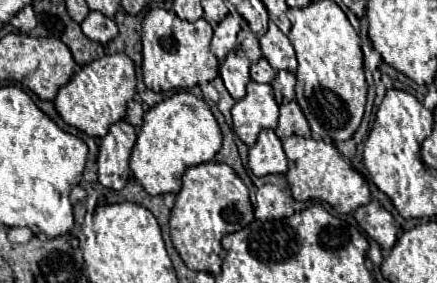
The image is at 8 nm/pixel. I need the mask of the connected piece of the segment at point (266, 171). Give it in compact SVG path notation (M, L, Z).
M262 129L258 141L250 147L248 167L256 177L286 173L286 155L282 149L282 141L276 137L274 129Z

